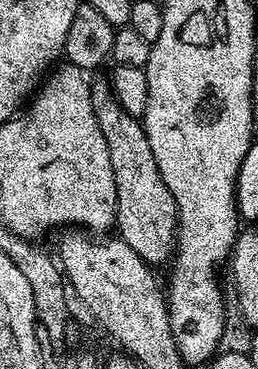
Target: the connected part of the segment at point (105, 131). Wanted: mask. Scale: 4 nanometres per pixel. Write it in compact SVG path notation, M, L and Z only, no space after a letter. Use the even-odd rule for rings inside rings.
M107 77L92 78L92 103L98 128L106 140L110 152L110 168L114 172L116 189L116 224L115 233L142 260L153 268L167 263L176 249L176 227L178 226L178 208L162 172L158 172L158 163L154 160L154 151L144 131L144 123L137 115L126 112L112 91L111 81Z

